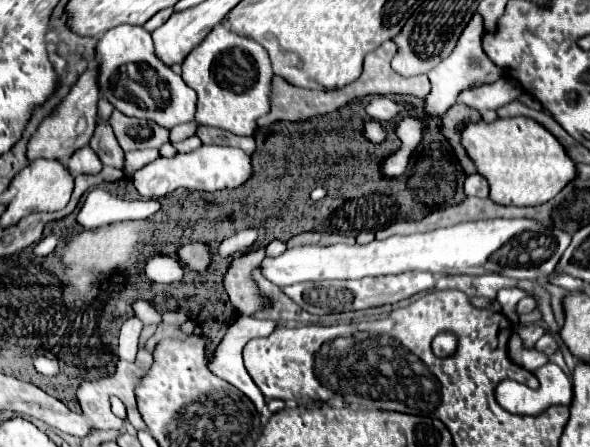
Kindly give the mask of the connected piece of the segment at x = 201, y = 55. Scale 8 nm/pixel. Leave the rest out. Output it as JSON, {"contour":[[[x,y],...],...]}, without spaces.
{"contour":[[[225,24],[215,26],[209,36],[195,46],[183,60],[183,80],[197,92],[197,114],[187,125],[171,129],[169,140],[183,141],[193,136],[199,126],[215,126],[233,134],[251,136],[257,120],[269,114],[273,66],[267,50],[253,38],[231,32]]]}

